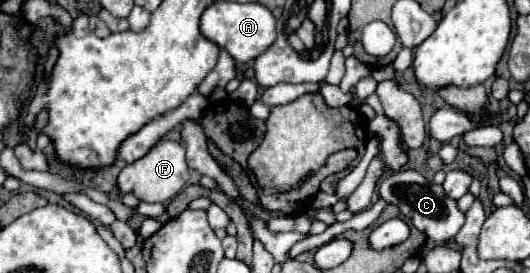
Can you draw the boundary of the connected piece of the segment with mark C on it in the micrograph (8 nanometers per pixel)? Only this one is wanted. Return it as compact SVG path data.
M399 170L383 174L379 180L379 196L387 204L395 204L403 212L403 216L415 224L415 228L427 234L429 240L451 240L465 222L465 216L457 208L457 202L451 200L439 184L429 182L417 170Z

